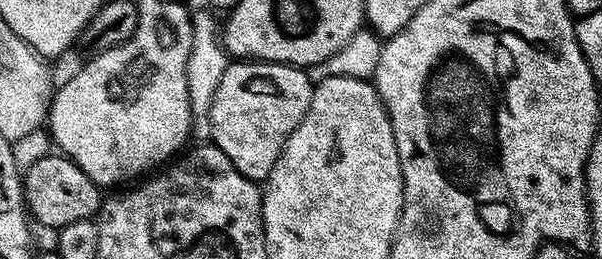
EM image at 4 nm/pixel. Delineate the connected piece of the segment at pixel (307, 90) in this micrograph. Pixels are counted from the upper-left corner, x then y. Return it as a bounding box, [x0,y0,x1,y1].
[209,60,313,183]

